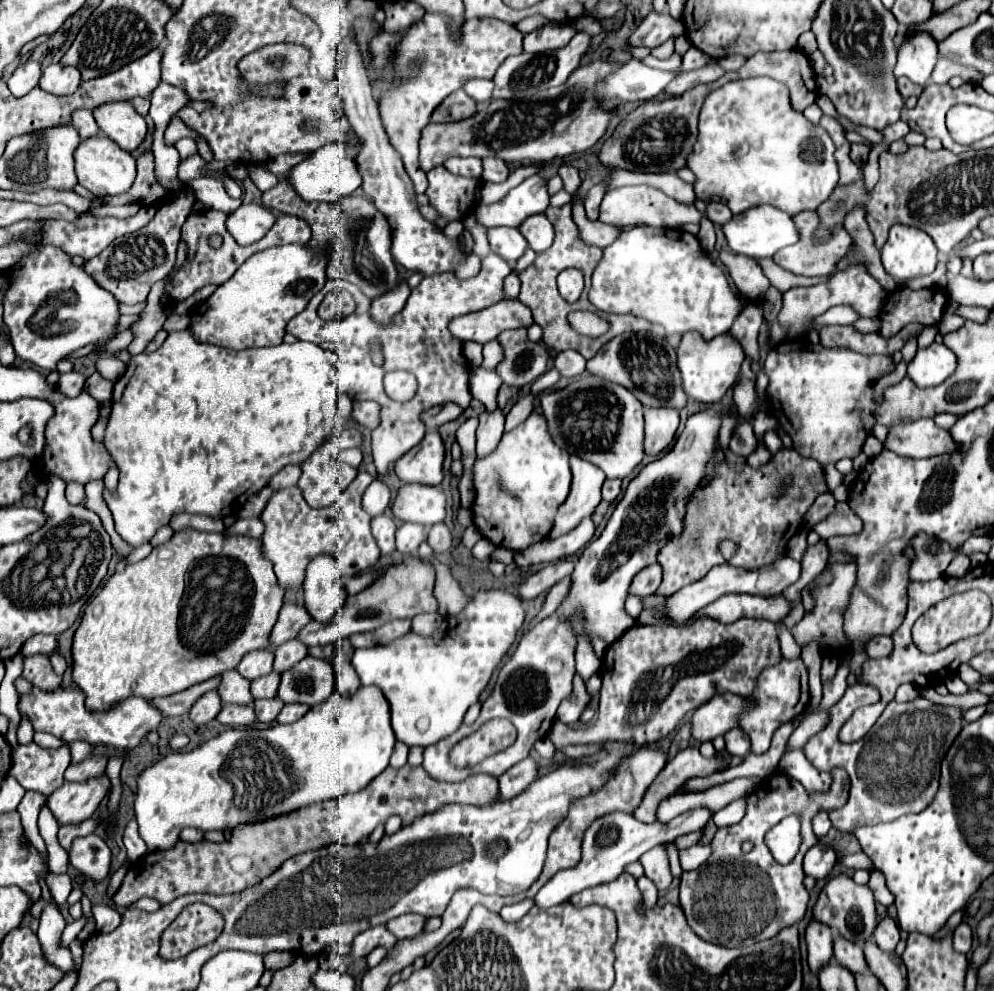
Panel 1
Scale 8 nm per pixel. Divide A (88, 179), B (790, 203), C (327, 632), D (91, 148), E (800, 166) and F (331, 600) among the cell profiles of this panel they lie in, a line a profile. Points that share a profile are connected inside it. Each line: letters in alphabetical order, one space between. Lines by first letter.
A D
B E
C
F

